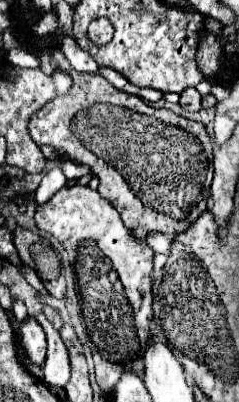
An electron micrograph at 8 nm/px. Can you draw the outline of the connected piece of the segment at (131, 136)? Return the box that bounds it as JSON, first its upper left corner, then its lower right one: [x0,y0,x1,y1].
[27,37,213,241]

